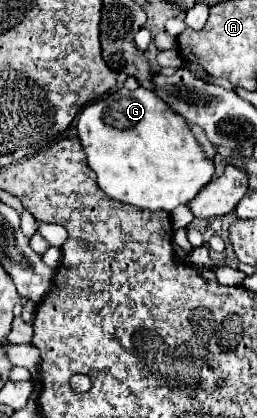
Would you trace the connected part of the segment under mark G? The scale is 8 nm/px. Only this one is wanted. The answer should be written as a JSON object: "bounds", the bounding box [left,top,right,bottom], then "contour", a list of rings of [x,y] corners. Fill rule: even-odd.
{"bounds":[76,86,214,212],"contour":[[[142,86],[136,90],[120,88],[100,102],[84,106],[76,128],[100,190],[136,208],[172,212],[176,206],[194,200],[214,174],[214,162],[206,158],[186,120]]]}

